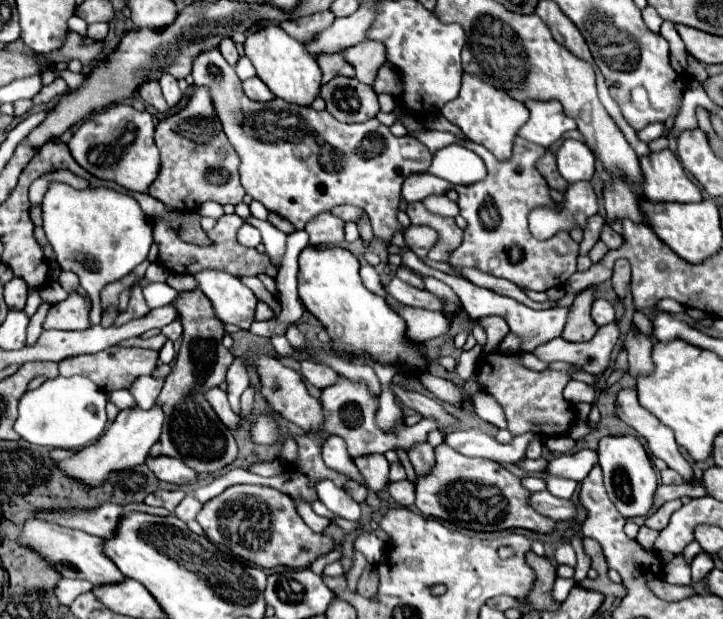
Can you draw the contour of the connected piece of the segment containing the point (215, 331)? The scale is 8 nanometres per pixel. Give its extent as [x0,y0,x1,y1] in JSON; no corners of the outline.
[151,290,237,474]

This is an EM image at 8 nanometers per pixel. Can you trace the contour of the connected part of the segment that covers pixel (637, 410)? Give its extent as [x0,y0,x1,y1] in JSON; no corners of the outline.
[615,388,693,480]

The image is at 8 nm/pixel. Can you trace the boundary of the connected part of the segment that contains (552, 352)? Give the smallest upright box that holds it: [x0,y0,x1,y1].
[533,324,619,376]

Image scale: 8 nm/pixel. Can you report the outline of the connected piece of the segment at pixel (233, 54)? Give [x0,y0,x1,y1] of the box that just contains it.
[219,38,239,66]

